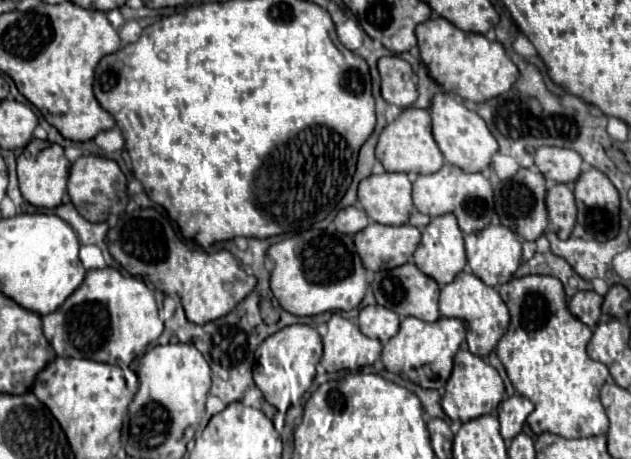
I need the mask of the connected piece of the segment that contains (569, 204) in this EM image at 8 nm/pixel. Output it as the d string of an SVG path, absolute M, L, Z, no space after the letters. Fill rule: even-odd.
M570 184L550 186L546 192L546 208L552 230L558 234L558 238L566 240L576 222L576 204L572 186Z

